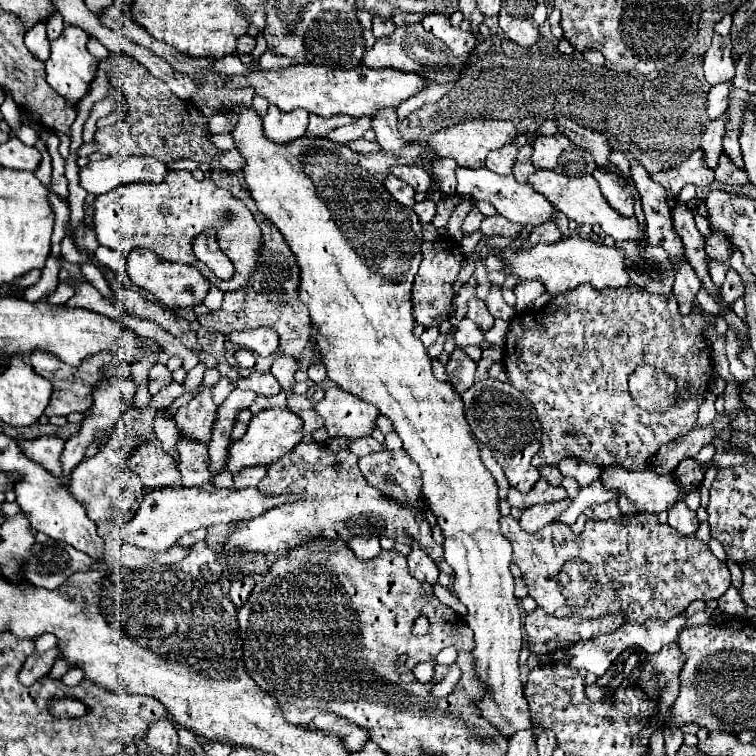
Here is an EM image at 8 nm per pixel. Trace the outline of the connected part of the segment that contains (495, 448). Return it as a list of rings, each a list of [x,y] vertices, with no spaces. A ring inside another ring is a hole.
[[[491,378],[475,380],[461,398],[465,402],[465,418],[469,420],[475,438],[493,452],[493,458],[503,466],[509,484],[519,492],[529,492],[541,476],[539,470],[531,466],[531,460],[541,444],[541,424],[533,404],[511,384]]]

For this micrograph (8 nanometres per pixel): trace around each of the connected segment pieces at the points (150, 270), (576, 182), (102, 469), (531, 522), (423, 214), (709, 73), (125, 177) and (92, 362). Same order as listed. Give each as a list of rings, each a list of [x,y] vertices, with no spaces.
[[[135,248],[129,252],[127,270],[129,270],[129,278],[133,284],[137,284],[139,288],[145,288],[159,302],[167,306],[175,306],[175,308],[197,306],[197,304],[203,304],[205,296],[209,294],[209,282],[201,276],[197,268],[187,266],[187,264],[169,264],[161,260],[157,254],[149,252],[147,248]]]
[[[537,170],[527,180],[539,194],[543,194],[549,202],[553,202],[569,220],[575,220],[579,226],[583,224],[599,224],[605,234],[609,234],[613,240],[627,240],[627,238],[643,238],[645,232],[639,228],[637,220],[625,220],[625,216],[617,216],[609,204],[605,204],[605,198],[601,196],[601,190],[597,188],[597,180],[593,176],[581,176],[581,178],[567,178],[551,170]]]
[[[117,428],[111,438],[99,448],[99,452],[91,458],[85,458],[71,476],[71,494],[85,506],[89,518],[93,522],[113,521],[115,523],[126,522],[130,519],[141,496],[143,496],[143,484],[139,476],[129,468],[129,458],[133,456],[135,448],[143,444],[147,438],[135,434],[133,430]]]
[[[537,504],[537,506],[529,506],[523,510],[521,518],[519,518],[519,524],[525,532],[537,532],[545,526],[545,522],[553,522],[557,516],[553,512],[553,508],[547,504]]]
[[[427,198],[427,200],[423,200],[423,202],[417,202],[417,204],[413,206],[413,210],[417,212],[417,216],[421,218],[423,224],[427,224],[427,222],[431,222],[431,220],[435,218],[435,202],[433,202],[431,198]]]
[[[713,36],[713,42],[709,50],[703,56],[703,70],[705,70],[705,80],[713,86],[719,82],[729,82],[735,76],[735,66],[731,60],[733,52],[733,42],[731,36]]]
[[[105,156],[81,168],[81,186],[89,194],[103,194],[115,186],[131,182],[161,182],[167,176],[167,164],[151,156]]]
[[[35,350],[31,354],[31,364],[33,370],[39,372],[43,378],[47,378],[53,384],[53,396],[45,408],[47,416],[67,416],[71,412],[85,412],[91,408],[93,398],[91,398],[91,390],[95,386],[95,382],[99,382],[103,378],[103,366],[109,364],[113,358],[111,352],[99,352],[95,356],[85,358],[79,366],[69,366],[63,360],[59,360],[57,356],[53,356],[51,352],[43,352],[43,350]]]

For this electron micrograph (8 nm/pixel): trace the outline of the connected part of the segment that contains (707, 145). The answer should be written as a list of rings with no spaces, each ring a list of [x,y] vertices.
[[[727,112],[721,114],[719,118],[715,120],[709,120],[705,132],[703,132],[703,140],[701,140],[701,148],[705,150],[705,162],[709,164],[709,168],[715,168],[717,166],[717,158],[723,150],[721,146],[721,140],[723,140],[723,134],[725,134],[725,124],[727,124]]]

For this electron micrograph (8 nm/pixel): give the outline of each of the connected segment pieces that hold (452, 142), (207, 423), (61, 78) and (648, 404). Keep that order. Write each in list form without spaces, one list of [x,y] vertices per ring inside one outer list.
[[[471,120],[471,122],[461,122],[461,124],[455,124],[455,126],[449,126],[449,128],[443,128],[435,134],[429,136],[427,144],[443,158],[453,158],[457,160],[459,166],[463,168],[481,168],[485,166],[485,156],[491,152],[491,150],[497,150],[505,144],[509,144],[511,140],[515,140],[517,136],[517,130],[515,130],[515,124],[509,122],[509,120]]]
[[[205,386],[201,392],[197,392],[193,400],[181,406],[179,412],[175,414],[179,432],[189,440],[203,440],[205,444],[209,442],[215,420],[217,420],[217,406],[213,402],[211,386]]]
[[[65,26],[59,38],[51,42],[51,56],[45,62],[45,72],[47,72],[47,82],[53,90],[57,90],[61,96],[65,96],[69,102],[79,102],[87,90],[91,80],[95,78],[97,72],[97,58],[87,50],[89,34],[77,26]]]
[[[652,366],[637,368],[629,376],[629,392],[641,408],[657,412],[665,412],[665,408],[669,408],[677,398],[673,377]]]

